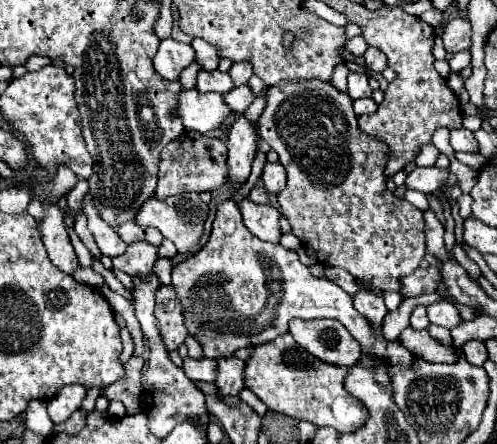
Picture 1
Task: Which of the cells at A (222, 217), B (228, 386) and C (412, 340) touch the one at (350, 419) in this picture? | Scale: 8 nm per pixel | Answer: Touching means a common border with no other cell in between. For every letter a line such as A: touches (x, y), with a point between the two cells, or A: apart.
A: touches (271, 340)
B: touches (243, 375)
C: apart

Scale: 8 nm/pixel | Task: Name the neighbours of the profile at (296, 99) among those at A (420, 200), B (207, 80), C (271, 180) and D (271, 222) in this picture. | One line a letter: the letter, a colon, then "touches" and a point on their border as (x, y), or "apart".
A: touches (413, 204)
B: apart
C: touches (286, 177)
D: touches (278, 208)

